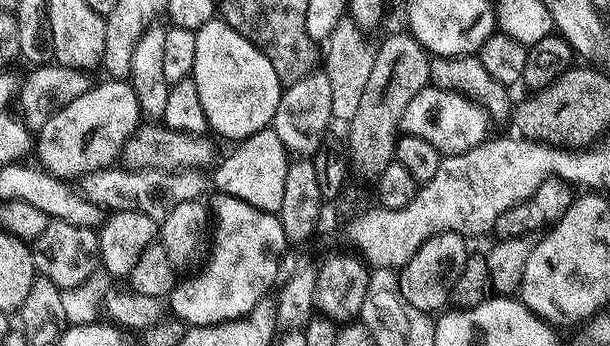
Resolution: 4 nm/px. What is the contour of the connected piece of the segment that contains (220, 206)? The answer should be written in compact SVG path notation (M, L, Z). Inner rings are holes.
M219 192L213 195L210 210L214 215L214 237L210 242L210 257L199 271L201 282L188 286L188 302L178 303L174 310L175 317L192 328L218 326L253 310L261 301L260 294L277 285L281 277L280 257L290 246L277 215L254 208L234 196ZM204 290L212 290L212 294ZM232 290L241 290L241 294Z

